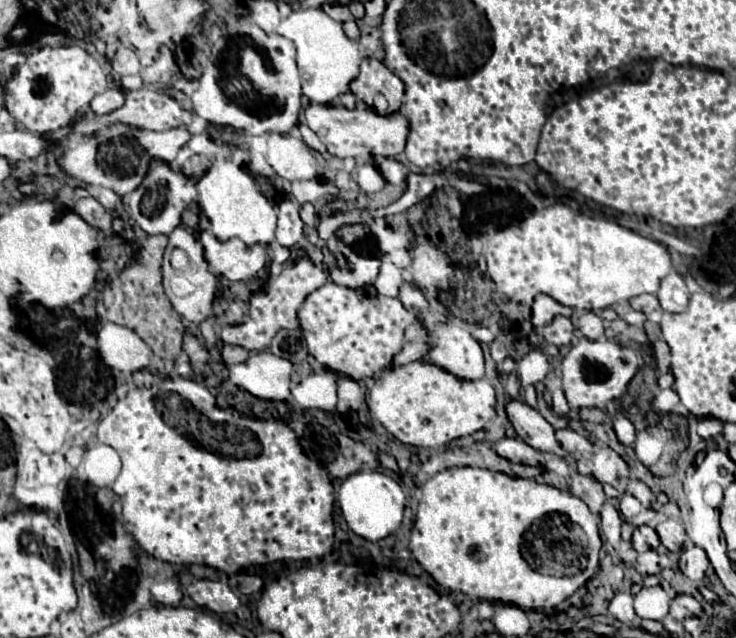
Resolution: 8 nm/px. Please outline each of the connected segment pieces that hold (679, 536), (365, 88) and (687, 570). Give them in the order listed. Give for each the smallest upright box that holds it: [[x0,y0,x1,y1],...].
[[655,518,685,552],[349,58,403,114],[679,548,709,580]]

